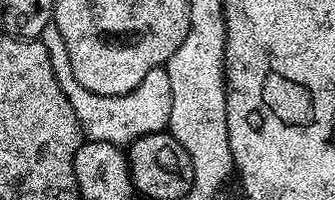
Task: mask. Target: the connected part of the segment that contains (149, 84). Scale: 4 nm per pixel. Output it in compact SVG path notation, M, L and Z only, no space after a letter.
M49 24L40 33L39 41L43 42L46 52L50 54L50 64L54 68L54 76L66 92L66 100L70 100L70 108L80 121L83 137L90 142L105 142L121 148L127 147L136 138L153 134L159 130L167 131L170 120L170 76L164 66L154 68L154 72L146 72L142 84L128 94L114 96L98 96L82 84L74 76L74 68L70 68L70 52L66 52L66 40L62 40L62 32L54 24Z

